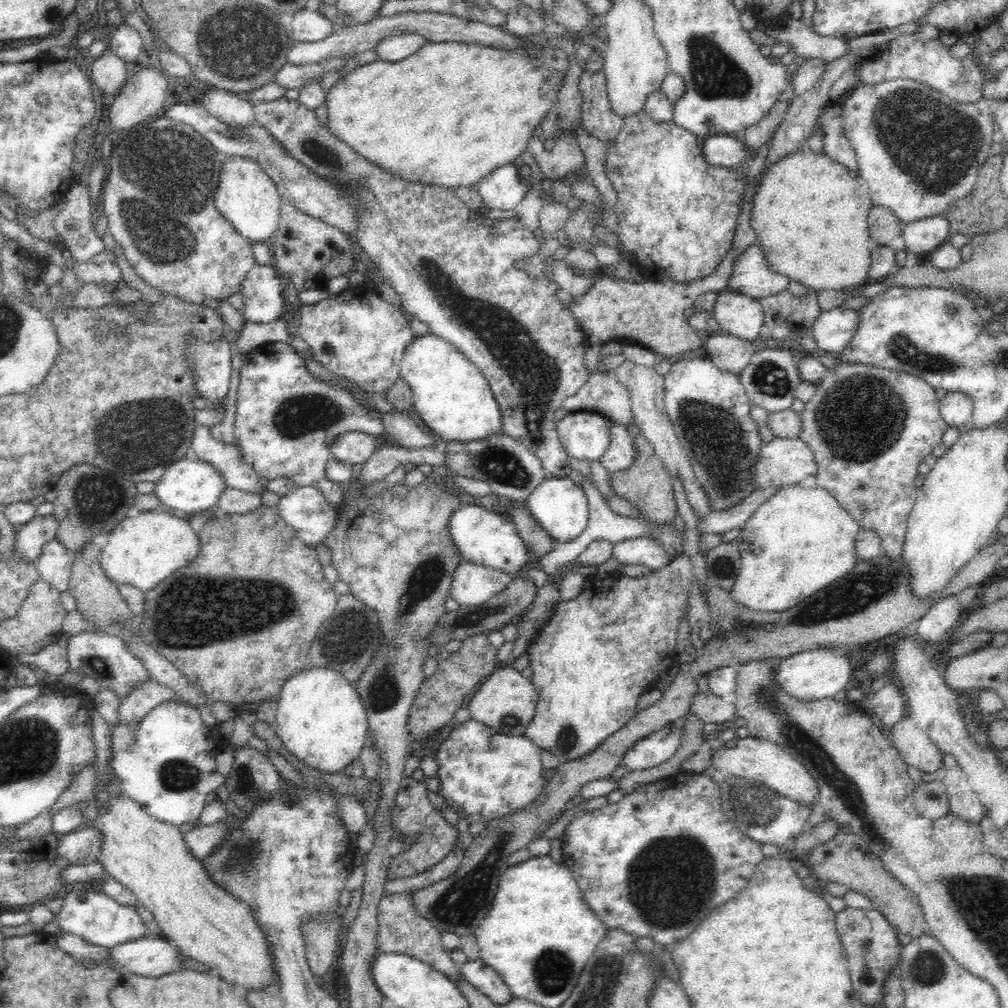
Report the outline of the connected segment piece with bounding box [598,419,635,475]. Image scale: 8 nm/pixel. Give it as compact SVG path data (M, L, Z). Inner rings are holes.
M608 419L610 429L610 444L598 460L606 469L606 474L611 475L618 470L628 468L634 462L634 441L628 435L626 425L618 424Z

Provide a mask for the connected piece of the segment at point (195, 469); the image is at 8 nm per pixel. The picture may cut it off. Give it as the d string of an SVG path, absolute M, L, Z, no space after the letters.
M190 456L170 464L162 478L155 482L153 493L162 505L172 509L175 514L188 515L191 512L200 512L216 505L218 496L225 488L226 483L222 479L222 473L210 466L208 462L202 462Z

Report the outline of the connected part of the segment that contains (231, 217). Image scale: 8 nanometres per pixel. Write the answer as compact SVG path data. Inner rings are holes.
M248 157L227 158L223 162L213 195L216 211L252 246L255 242L261 243L273 238L280 220L281 195L258 163Z

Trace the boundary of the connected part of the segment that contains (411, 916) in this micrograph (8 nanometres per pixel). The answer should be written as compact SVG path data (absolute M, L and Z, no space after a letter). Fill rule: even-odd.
M406 891L405 893L394 893L394 894L384 894L380 899L380 902L377 906L377 923L378 923L378 948L381 952L396 952L400 954L408 954L429 964L431 967L434 967L438 972L444 973L450 981L456 983L459 981L459 978L462 977L459 972L459 967L457 964L450 958L448 954L449 949L447 949L441 941L441 932L434 926L430 921L414 911L412 907L412 899L410 899L410 894L412 891Z

